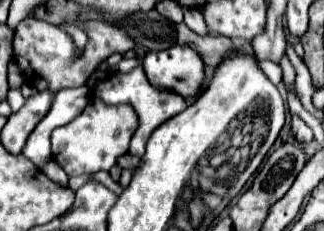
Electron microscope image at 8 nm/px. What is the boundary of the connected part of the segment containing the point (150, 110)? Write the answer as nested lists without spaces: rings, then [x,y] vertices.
[[[137,66],[133,68],[129,74],[109,74],[103,82],[97,84],[97,88],[93,90],[99,98],[103,98],[107,104],[121,104],[121,102],[127,102],[135,108],[137,116],[139,116],[139,128],[137,132],[133,134],[131,138],[131,146],[129,146],[129,154],[135,154],[135,156],[143,156],[145,152],[145,144],[151,136],[151,132],[161,126],[165,120],[173,118],[175,114],[183,112],[187,108],[187,102],[179,96],[179,94],[173,94],[169,90],[157,90],[149,84],[145,72],[143,72],[143,66]]]

